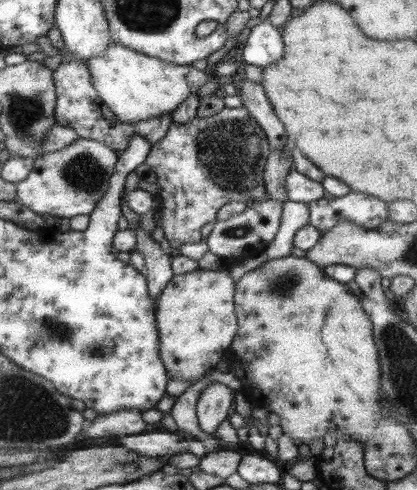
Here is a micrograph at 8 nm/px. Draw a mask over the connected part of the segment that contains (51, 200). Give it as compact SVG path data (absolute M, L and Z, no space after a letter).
M78 138L72 145L55 152L44 152L34 160L34 170L26 179L18 182L16 201L41 216L58 217L88 216L95 211L104 192L108 191L108 180L116 167L116 150L92 138Z

